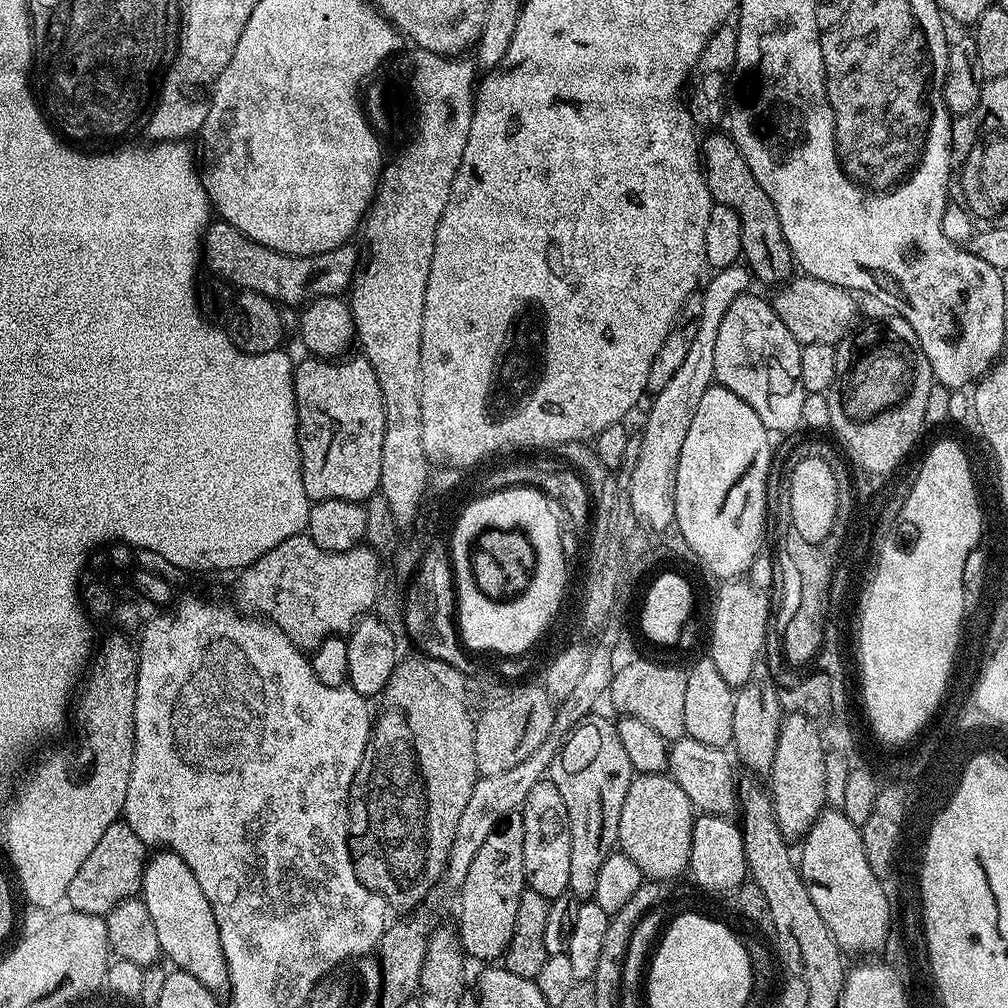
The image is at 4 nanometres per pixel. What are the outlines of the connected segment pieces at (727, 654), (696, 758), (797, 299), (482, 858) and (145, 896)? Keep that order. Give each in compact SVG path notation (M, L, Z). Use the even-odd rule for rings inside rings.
M747 578L725 580L719 585L712 604L712 652L710 659L718 666L718 674L726 678L733 690L746 683L758 667L756 655L764 648L768 636L768 592L757 588Z
M686 735L671 741L667 775L671 776L674 782L678 782L682 790L686 790L686 798L690 798L697 813L731 817L732 811L737 811L738 780L737 777L732 777L732 764L728 761L728 754L725 749L706 746L706 742L698 742Z
M800 274L779 285L775 292L776 297L770 300L771 306L800 345L810 342L836 344L849 335L852 319L856 316L857 299L849 289Z
M519 810L504 817L496 829L482 842L474 862L470 862L470 871L466 873L466 882L462 882L458 893L460 900L460 928L458 935L460 947L469 957L484 962L496 962L508 949L510 938L514 934L514 917L518 915L518 898L525 890L524 867L522 866L522 814Z
M156 850L147 857L140 883L139 895L158 934L161 953L173 960L175 967L189 972L202 982L213 994L224 994L228 990L228 967L222 954L218 938L218 922L214 922L214 910L198 886L198 878L190 874L190 866L178 858L178 854L167 850Z

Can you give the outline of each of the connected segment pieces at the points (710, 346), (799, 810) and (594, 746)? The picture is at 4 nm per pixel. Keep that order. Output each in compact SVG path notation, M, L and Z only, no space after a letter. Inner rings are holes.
M737 262L728 268L711 273L713 275L703 285L699 293L702 298L702 318L698 322L698 334L694 334L694 343L690 345L690 354L682 362L682 367L662 386L662 390L651 397L652 409L644 420L644 433L640 436L640 449L636 452L636 461L632 464L632 473L628 476L626 492L635 504L636 512L644 514L655 529L661 529L673 523L676 514L676 475L678 458L682 442L690 431L690 422L702 394L713 387L715 381L714 344L718 338L719 324L723 315L741 293L749 286L750 273L743 263Z
M789 712L780 721L774 762L768 771L768 793L778 828L787 841L794 842L808 832L825 809L826 766L824 738L819 725L798 712Z
M596 715L585 716L563 737L550 769L550 779L558 786L570 818L568 892L580 902L595 897L598 870L602 870L602 862L617 847L618 818L622 818L622 802L626 802L626 790L630 790L634 775L615 723Z

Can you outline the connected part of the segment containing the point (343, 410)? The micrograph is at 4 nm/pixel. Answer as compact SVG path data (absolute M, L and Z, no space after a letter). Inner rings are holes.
M363 354L355 355L337 359L305 358L294 368L292 381L302 482L312 502L349 500L358 504L381 491L384 399L374 366L370 366Z

